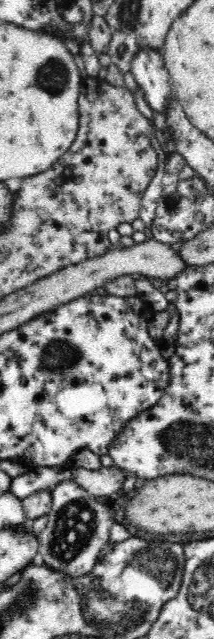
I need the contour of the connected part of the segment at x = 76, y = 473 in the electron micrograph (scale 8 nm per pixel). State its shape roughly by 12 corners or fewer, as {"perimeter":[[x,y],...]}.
{"perimeter":[[101,466],[71,469],[74,481],[94,497],[115,494],[134,473]]}

